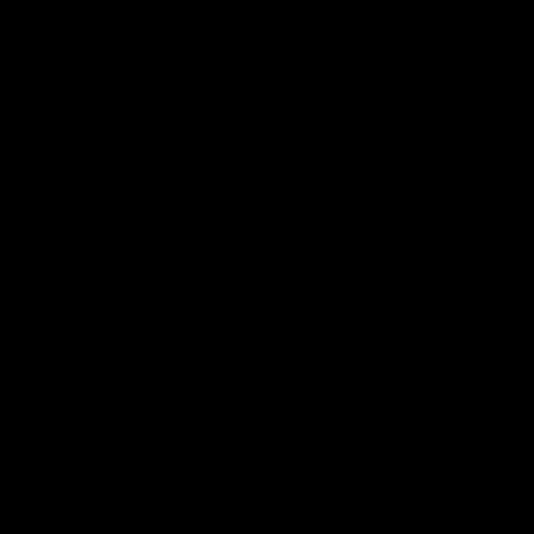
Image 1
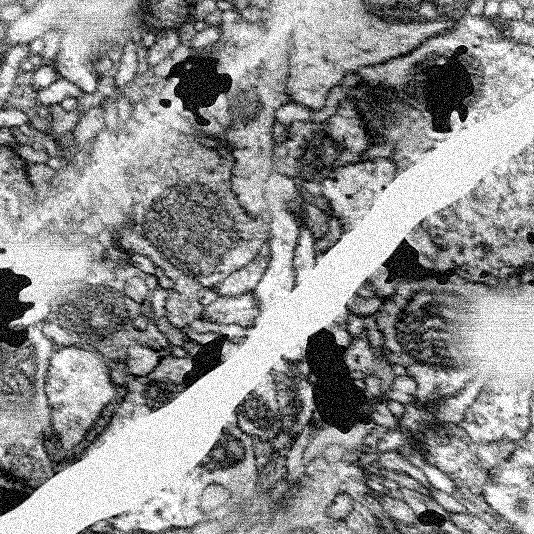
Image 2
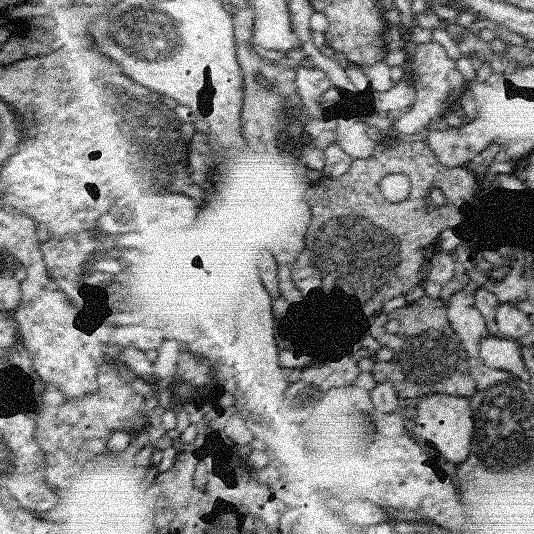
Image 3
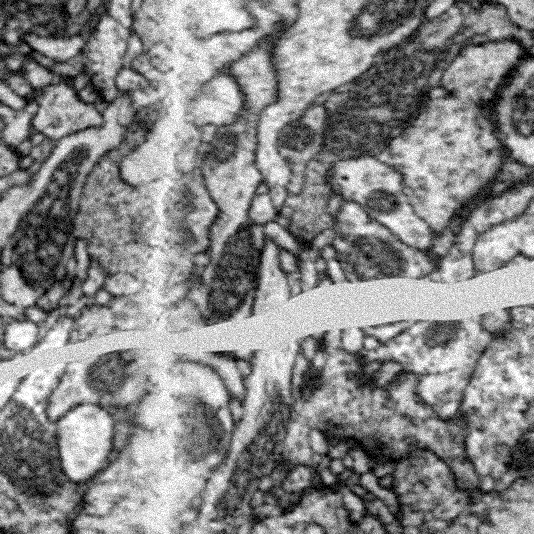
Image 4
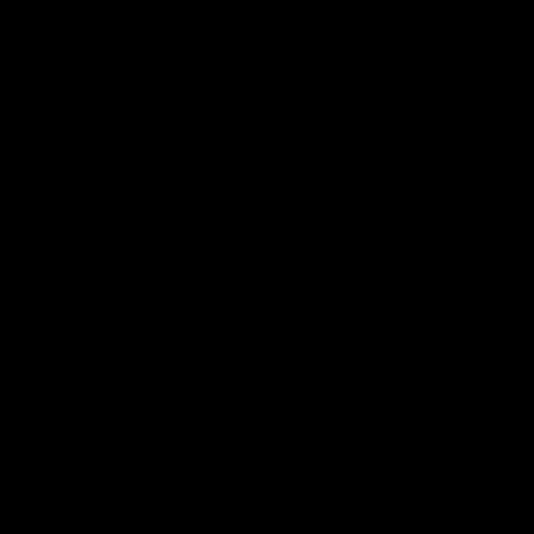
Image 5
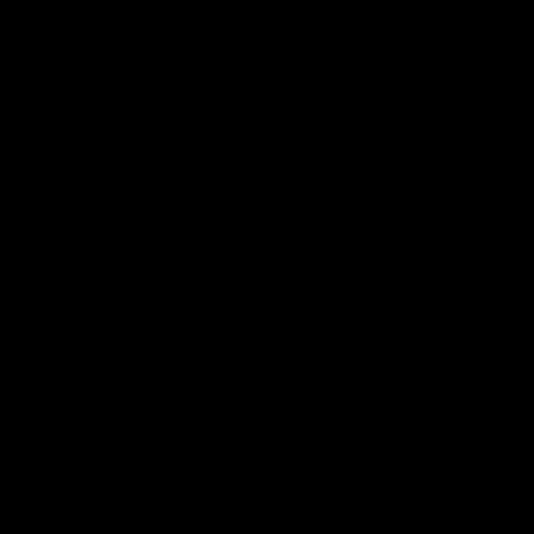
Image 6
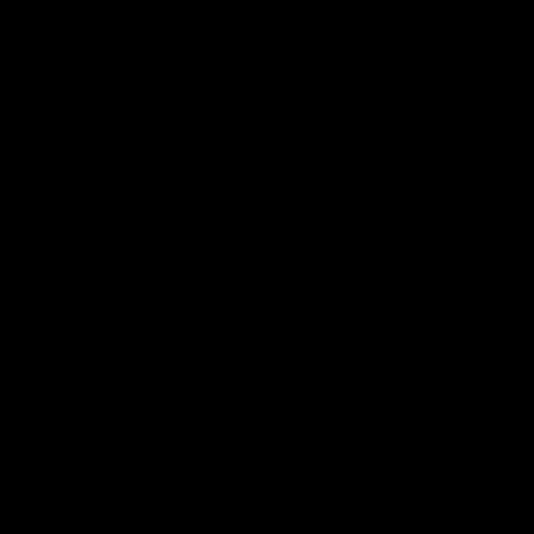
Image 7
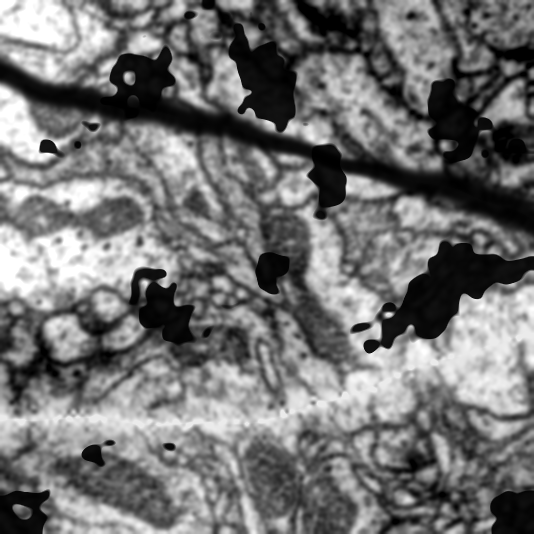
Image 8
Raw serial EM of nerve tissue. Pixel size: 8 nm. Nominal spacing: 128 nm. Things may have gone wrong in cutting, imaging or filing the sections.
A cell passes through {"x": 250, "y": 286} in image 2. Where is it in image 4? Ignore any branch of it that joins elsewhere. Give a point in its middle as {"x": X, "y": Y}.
{"x": 262, "y": 210}

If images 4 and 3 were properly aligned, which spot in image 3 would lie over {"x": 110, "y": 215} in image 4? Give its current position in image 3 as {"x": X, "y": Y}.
{"x": 423, "y": 230}

